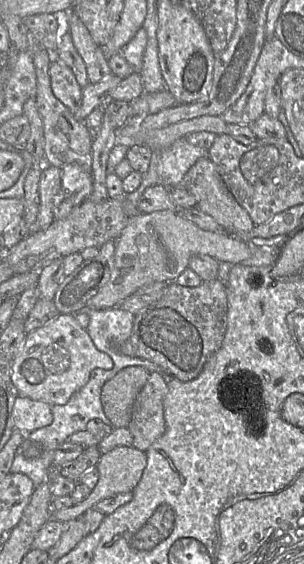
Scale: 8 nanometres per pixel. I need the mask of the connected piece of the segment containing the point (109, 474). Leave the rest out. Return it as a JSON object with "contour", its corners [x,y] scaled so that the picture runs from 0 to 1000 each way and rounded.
{"contour":[[[382,793],[336,805],[316,824],[326,837],[326,851],[296,878],[273,890],[237,899],[194,906],[178,906],[171,901],[171,918],[204,927],[224,927],[270,917],[283,906],[303,902],[339,885],[395,874],[438,871],[457,856],[480,824],[480,803],[444,793]]]}

